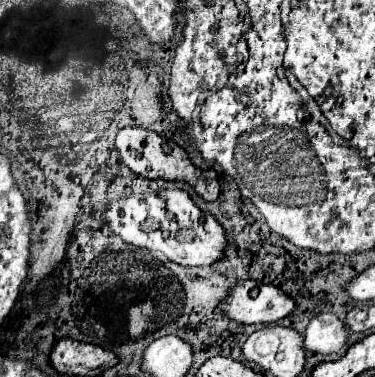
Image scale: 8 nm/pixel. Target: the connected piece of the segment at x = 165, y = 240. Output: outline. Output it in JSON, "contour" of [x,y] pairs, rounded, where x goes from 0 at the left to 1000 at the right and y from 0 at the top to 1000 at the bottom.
{"contour":[[[483,501],[440,507],[440,538],[424,517],[408,512],[371,512],[307,528],[280,560],[280,581],[291,586],[296,613],[328,639],[397,666],[429,666],[461,698],[493,708],[568,703],[595,687],[605,660],[605,623],[595,597],[584,597],[563,565],[541,565]]]}

